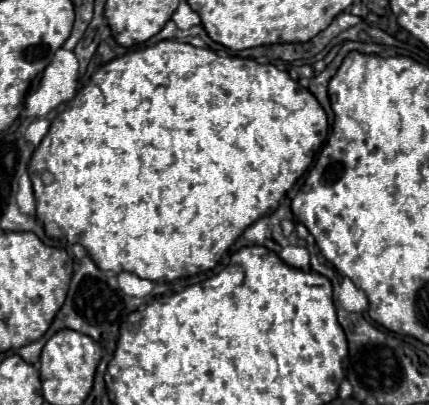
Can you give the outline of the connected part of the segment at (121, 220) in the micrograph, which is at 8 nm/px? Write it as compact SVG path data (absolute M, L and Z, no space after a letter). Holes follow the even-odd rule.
M161 40L149 48L129 52L103 64L93 74L91 82L65 104L65 110L57 114L47 138L41 140L29 162L29 178L37 200L37 218L43 222L49 238L65 238L71 244L77 242L85 246L101 270L111 270L115 274L127 270L153 282L171 282L177 278L195 276L197 272L215 268L223 252L230 249L247 226L277 210L277 204L285 192L297 182L299 176L303 176L303 172L309 170L313 156L327 141L328 129L327 114L317 98L277 66L262 64L254 59L221 56L209 48L195 48L185 42ZM47 174L51 176L51 182L47 182Z

